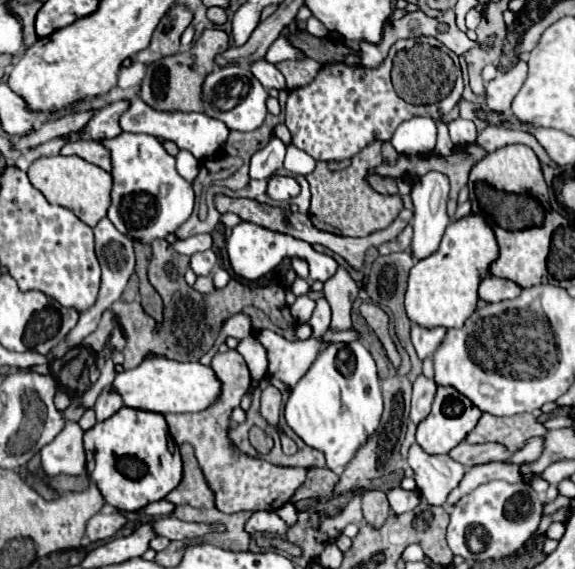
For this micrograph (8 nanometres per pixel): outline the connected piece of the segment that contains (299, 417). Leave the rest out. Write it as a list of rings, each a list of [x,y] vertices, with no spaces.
[[[331,343],[327,349],[323,349],[323,353],[319,353],[311,369],[291,389],[291,395],[285,405],[285,419],[289,427],[307,445],[319,449],[327,459],[327,467],[333,471],[343,469],[353,459],[353,455],[359,451],[359,447],[369,437],[373,437],[373,433],[379,427],[381,413],[383,413],[383,399],[381,399],[377,367],[375,367],[371,353],[365,349],[363,343],[347,343],[347,345]]]

